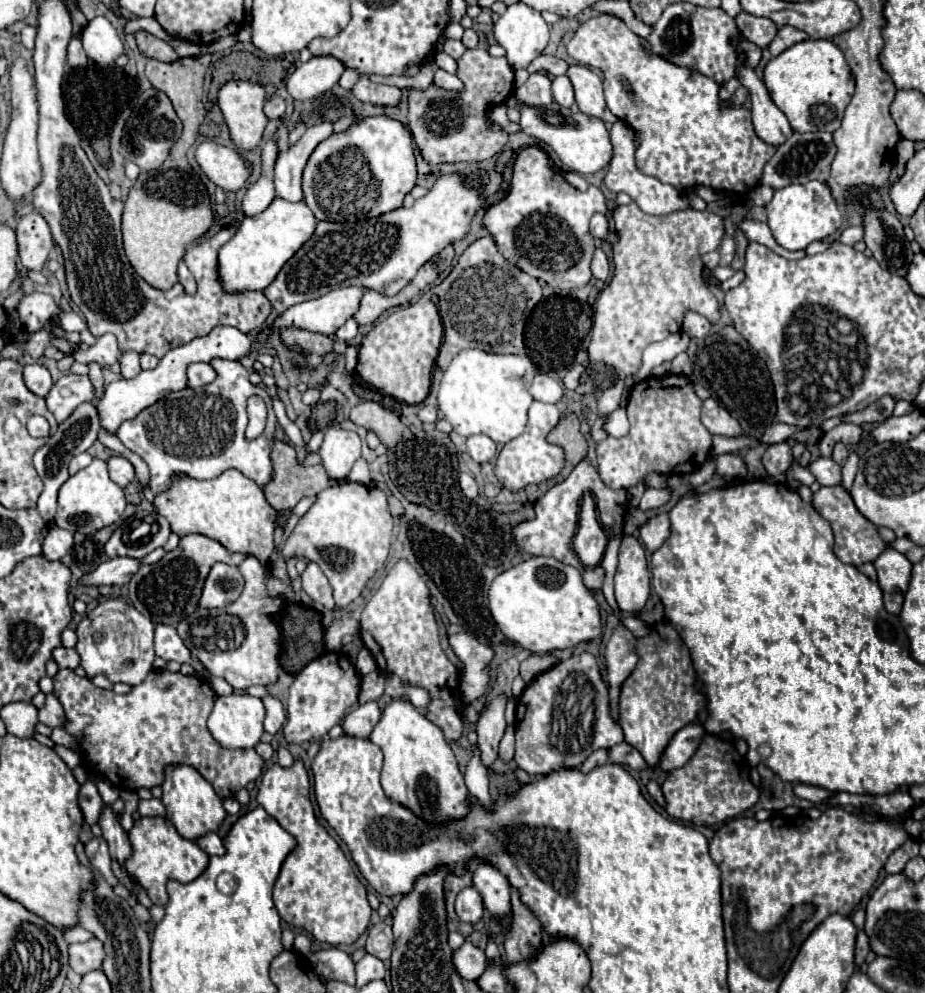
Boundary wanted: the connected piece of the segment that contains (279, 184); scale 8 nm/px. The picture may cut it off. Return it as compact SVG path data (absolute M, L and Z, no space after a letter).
M317 124L309 128L303 138L289 150L281 152L275 162L275 196L289 200L289 202L301 202L301 174L305 170L305 164L311 156L311 152L317 148L317 144L325 138L329 138L333 132L331 124Z

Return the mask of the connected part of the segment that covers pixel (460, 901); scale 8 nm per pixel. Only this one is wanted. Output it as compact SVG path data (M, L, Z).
M473 886L459 892L459 896L455 900L455 912L463 922L469 922L469 924L475 924L483 918L485 906L483 906L479 892Z

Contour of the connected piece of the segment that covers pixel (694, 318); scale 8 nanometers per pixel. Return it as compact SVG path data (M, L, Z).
M687 310L685 312L685 318L683 318L683 330L689 334L691 338L705 338L709 333L709 328L711 328L711 322L693 312L693 310Z

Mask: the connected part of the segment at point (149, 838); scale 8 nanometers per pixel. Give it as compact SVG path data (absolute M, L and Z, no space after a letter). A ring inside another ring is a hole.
M139 818L135 820L133 828L129 830L129 840L133 846L133 856L127 860L125 868L129 874L137 878L143 890L149 894L153 904L165 906L169 902L167 882L191 882L203 874L209 866L209 854L203 852L193 840L179 836L175 826L167 818Z

